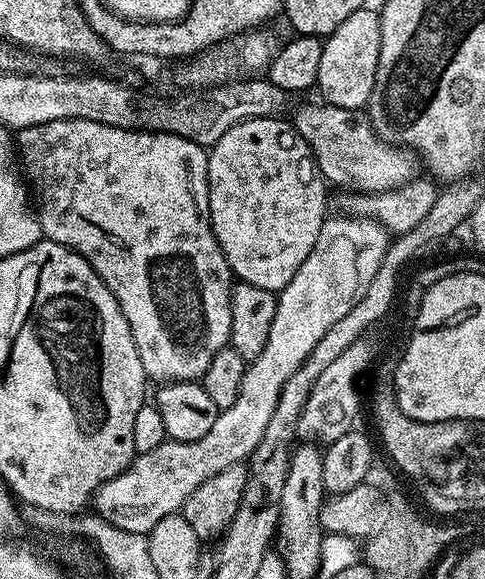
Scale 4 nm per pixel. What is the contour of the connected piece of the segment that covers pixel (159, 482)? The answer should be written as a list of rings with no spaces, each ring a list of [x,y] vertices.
[[[350,215],[328,216],[321,227],[321,235],[317,235],[317,243],[313,243],[313,251],[305,258],[305,263],[297,267],[297,275],[289,279],[285,288],[277,294],[277,311],[273,315],[273,327],[269,327],[269,339],[265,339],[265,351],[250,362],[241,379],[241,395],[237,395],[237,403],[224,409],[217,415],[213,427],[201,435],[196,441],[172,441],[161,443],[154,451],[140,453],[132,461],[131,466],[121,475],[106,483],[95,492],[93,498],[94,512],[104,517],[109,523],[123,531],[148,534],[153,526],[170,513],[178,513],[183,508],[185,499],[205,483],[205,479],[213,479],[225,467],[246,462],[251,452],[261,443],[261,435],[265,435],[265,427],[269,427],[269,419],[273,419],[273,411],[277,407],[277,399],[281,395],[281,387],[305,363],[309,351],[317,347],[318,341],[324,337],[325,331],[337,323],[365,295],[369,283],[373,283],[373,275],[377,275],[377,267],[381,259],[385,259],[385,251],[389,244],[389,234],[382,225],[368,217]]]

